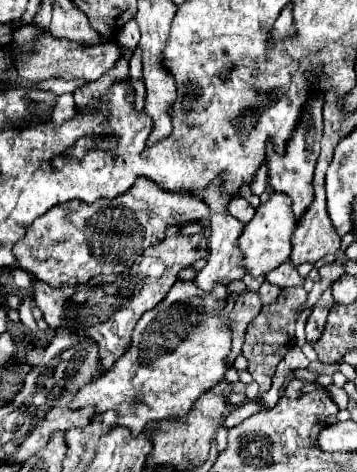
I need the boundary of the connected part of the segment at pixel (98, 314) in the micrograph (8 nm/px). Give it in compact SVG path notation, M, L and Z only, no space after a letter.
M168 226L166 238L148 248L134 266L120 274L102 276L102 280L96 278L96 282L88 284L64 286L60 290L52 290L44 282L34 282L34 302L42 310L46 324L52 330L66 326L76 334L92 338L98 344L98 370L110 370L110 366L128 350L132 330L140 316L166 298L182 268L206 258L208 254L208 238L204 233L180 236L178 230L180 226Z

